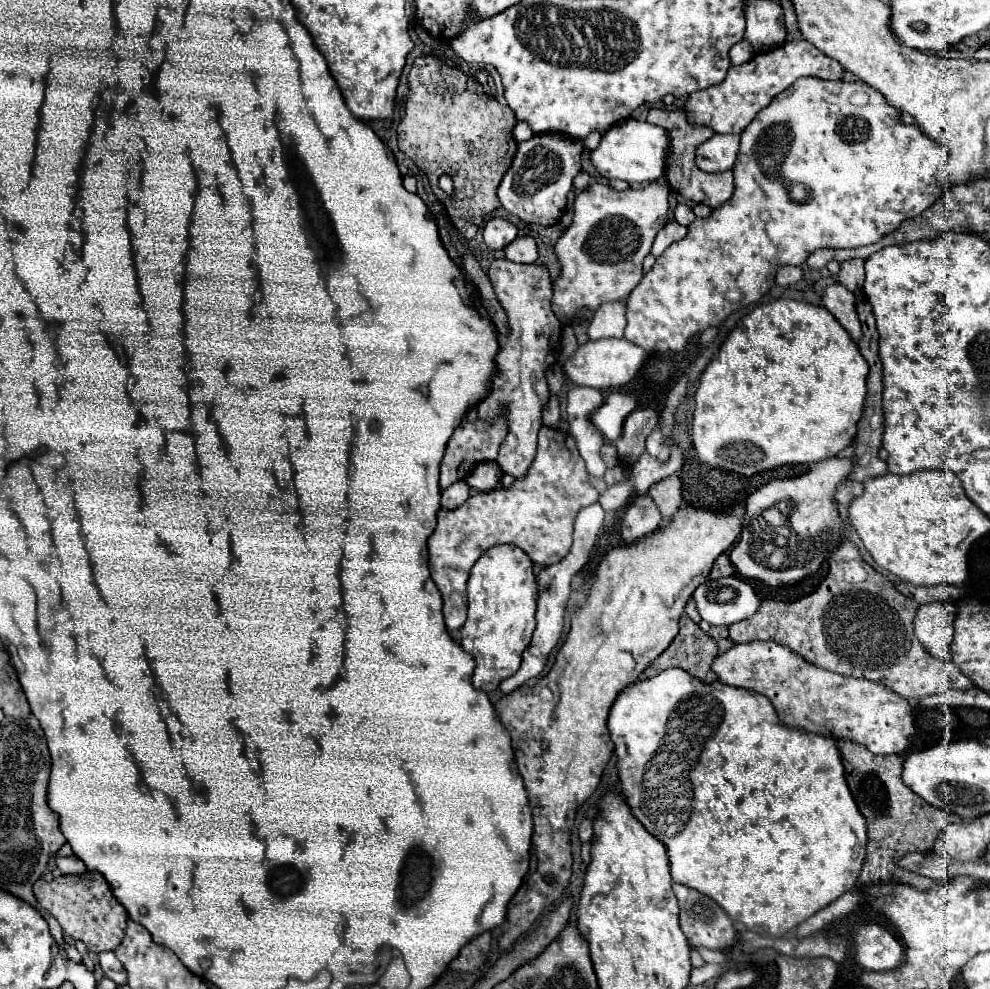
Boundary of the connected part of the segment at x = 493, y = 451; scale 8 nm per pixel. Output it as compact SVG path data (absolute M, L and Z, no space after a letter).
M494 417L492 421L482 421L482 419L468 421L468 419L462 419L460 425L454 429L450 441L448 441L444 459L440 463L440 487L446 489L446 487L450 487L456 481L466 479L472 473L474 463L480 463L480 461L496 461L498 449L500 449L502 441L504 441L504 437L508 433L506 429L508 429L506 417Z

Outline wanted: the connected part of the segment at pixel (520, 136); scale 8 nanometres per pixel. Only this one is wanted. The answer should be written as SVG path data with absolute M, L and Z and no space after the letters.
M520 121L520 123L516 123L516 127L513 129L513 137L518 141L518 143L520 143L520 141L526 141L526 139L534 137L534 131L530 129L530 125L528 125L528 123Z

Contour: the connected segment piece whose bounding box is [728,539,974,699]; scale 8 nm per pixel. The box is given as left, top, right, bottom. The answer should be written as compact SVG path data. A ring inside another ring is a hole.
M842 539L842 543L832 551L828 559L828 575L818 585L818 589L798 601L774 601L766 599L754 613L754 617L746 621L732 623L728 627L728 639L734 643L748 643L758 639L776 641L790 651L804 657L808 663L840 673L856 679L868 679L882 683L890 691L898 693L904 699L920 699L944 693L946 689L970 689L972 681L958 671L952 661L938 661L930 653L926 653L920 641L914 637L914 613L918 609L916 601L910 601L902 593L894 589L894 585L876 569L872 569L858 553L858 547L850 539Z

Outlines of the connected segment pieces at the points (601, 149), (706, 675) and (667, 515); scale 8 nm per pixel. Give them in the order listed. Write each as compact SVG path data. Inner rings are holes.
M626 119L612 125L602 135L600 145L594 151L590 151L590 161L596 167L596 171L606 179L622 179L632 185L644 181L656 181L664 177L664 159L668 141L670 139L666 139L666 133L660 127L654 127L648 121Z
M682 615L682 631L670 643L666 653L662 653L644 673L652 677L668 667L680 667L692 677L698 677L706 683L716 681L710 665L716 657L716 643L686 615Z
M674 473L658 483L654 483L648 493L654 497L662 517L664 517L664 523L672 519L672 515L678 511L680 503L682 503L682 493L680 493L680 487L682 487L682 481L680 481L680 475Z

